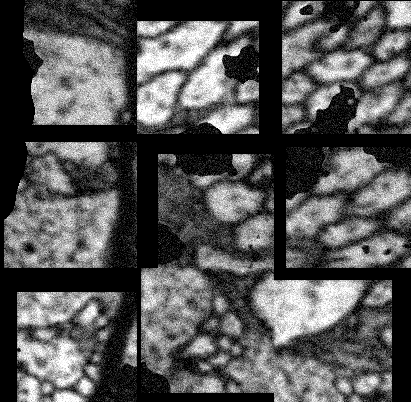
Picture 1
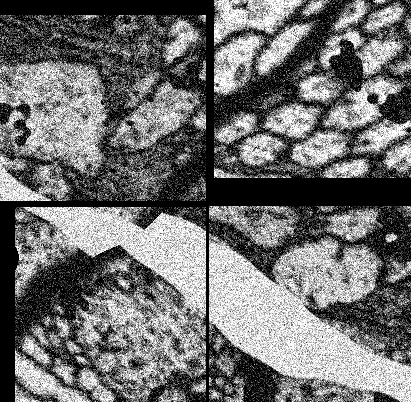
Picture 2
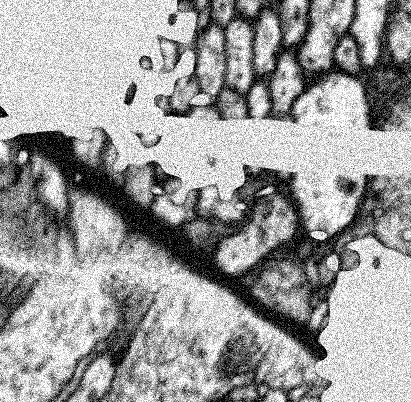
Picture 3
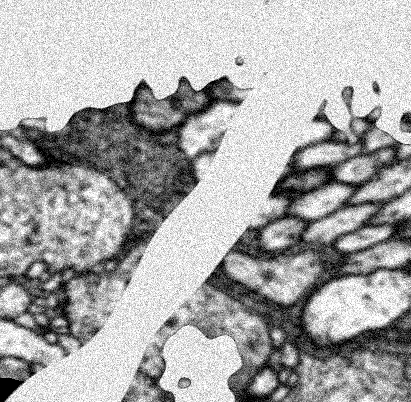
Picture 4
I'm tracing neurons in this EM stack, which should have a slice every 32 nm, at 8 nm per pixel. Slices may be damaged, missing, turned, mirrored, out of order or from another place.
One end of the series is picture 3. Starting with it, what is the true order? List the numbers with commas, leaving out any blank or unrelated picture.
3, 2, 1, 4

